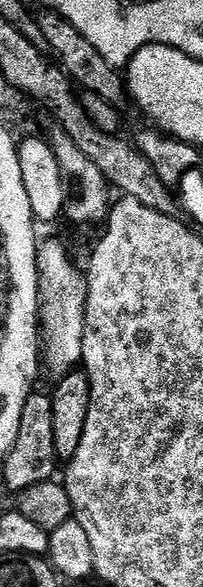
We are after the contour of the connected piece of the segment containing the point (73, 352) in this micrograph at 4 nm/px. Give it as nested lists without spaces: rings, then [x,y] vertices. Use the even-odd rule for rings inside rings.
[[[56,237],[41,238],[36,246],[39,269],[41,330],[44,342],[44,363],[53,378],[67,375],[82,360],[85,333],[85,305],[88,300],[87,274],[74,265],[64,242]]]

